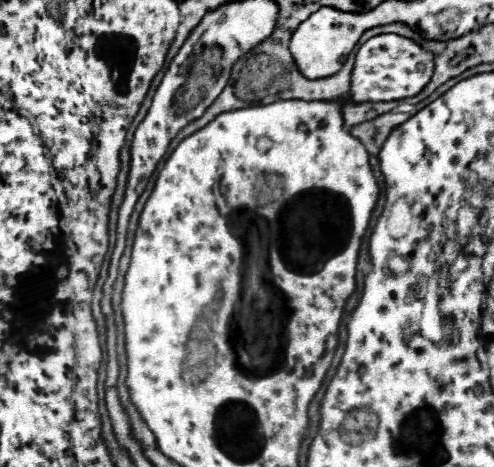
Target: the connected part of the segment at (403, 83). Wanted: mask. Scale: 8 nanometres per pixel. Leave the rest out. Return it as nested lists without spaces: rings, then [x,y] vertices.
[[[381,34],[367,40],[355,56],[355,66],[351,74],[349,100],[355,104],[361,102],[391,102],[417,96],[433,74],[433,56],[427,50],[417,46],[413,40],[397,34]]]

